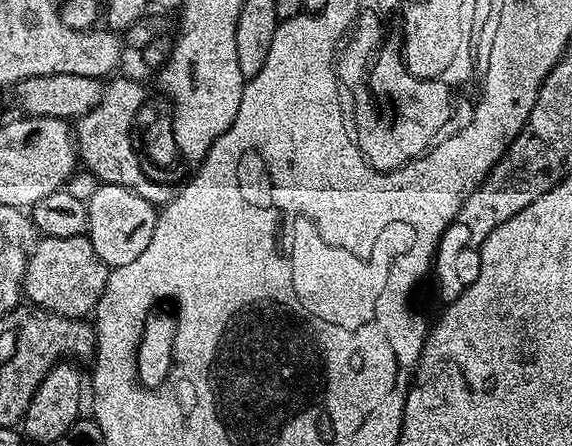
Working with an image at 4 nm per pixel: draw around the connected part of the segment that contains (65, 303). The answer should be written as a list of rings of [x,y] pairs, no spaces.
[[[87,235],[74,238],[44,236],[35,241],[28,253],[28,265],[24,271],[22,292],[33,305],[48,312],[57,312],[66,318],[88,318],[95,313],[96,304],[102,298],[109,269],[94,254],[94,246]]]

